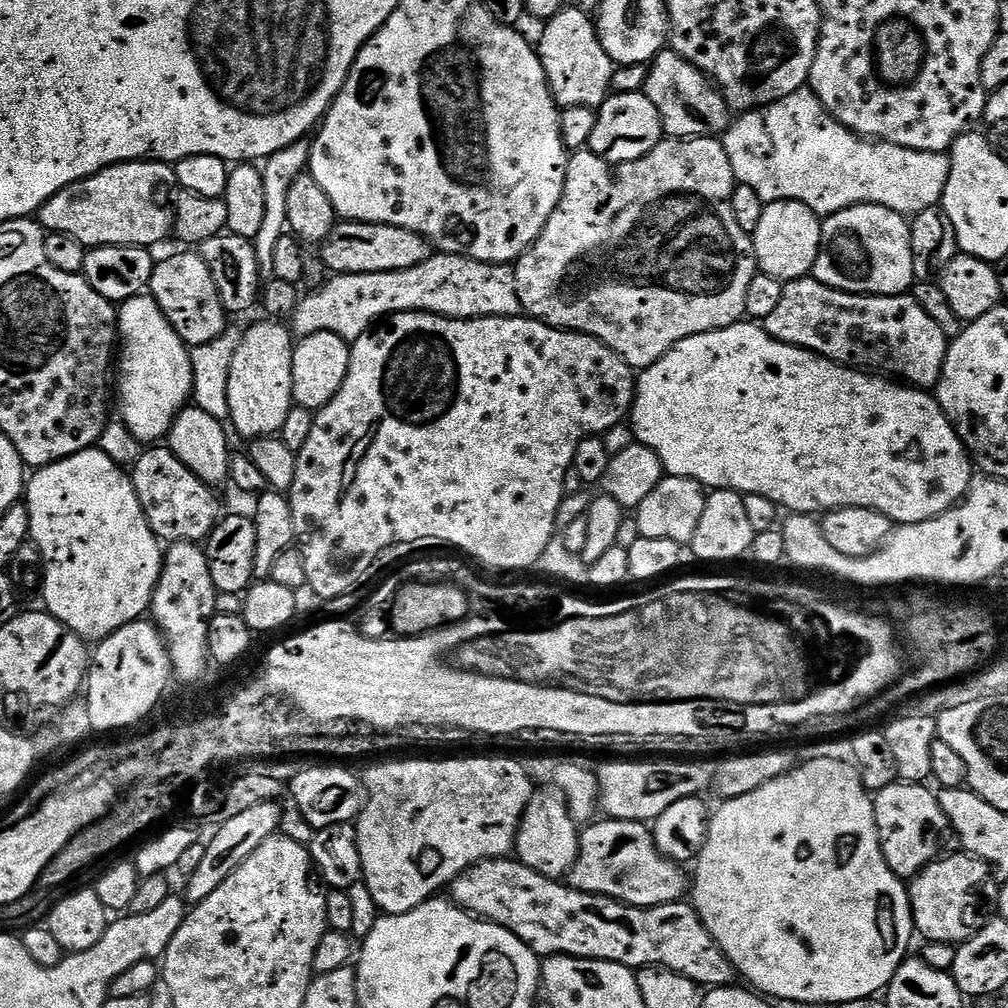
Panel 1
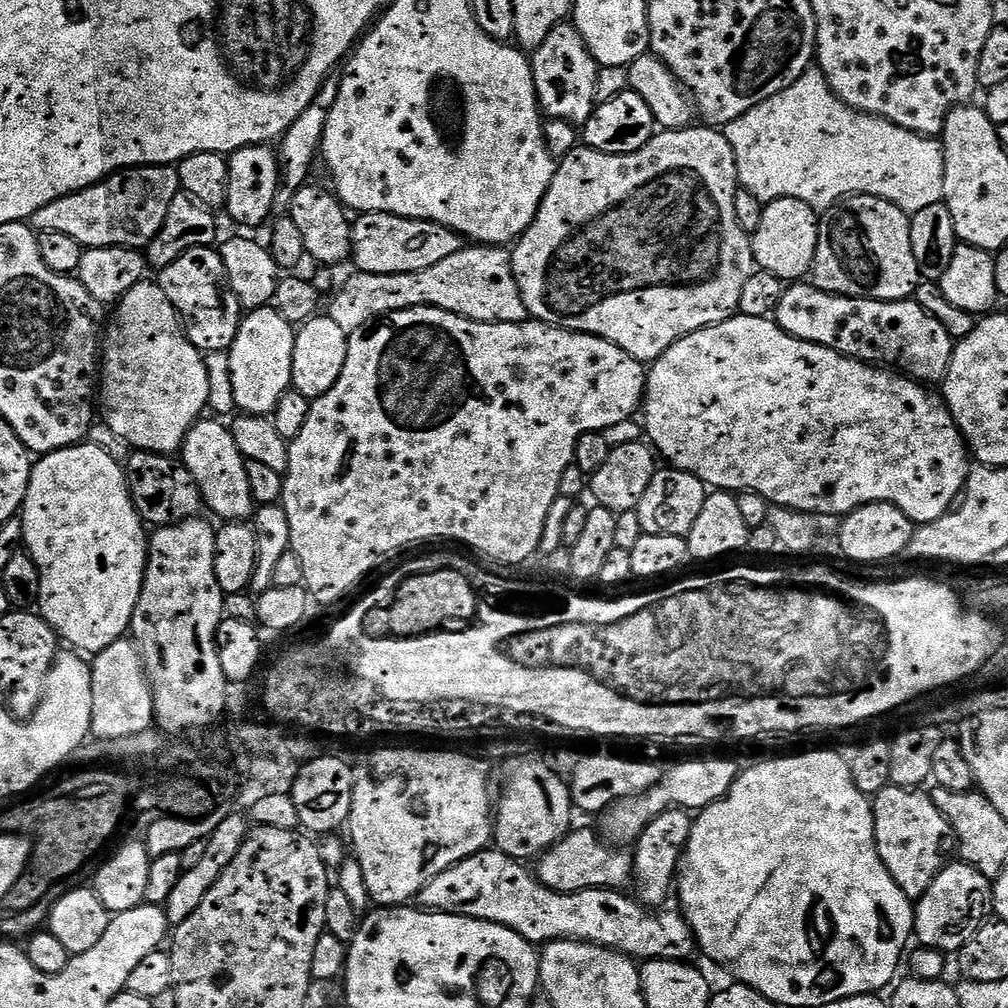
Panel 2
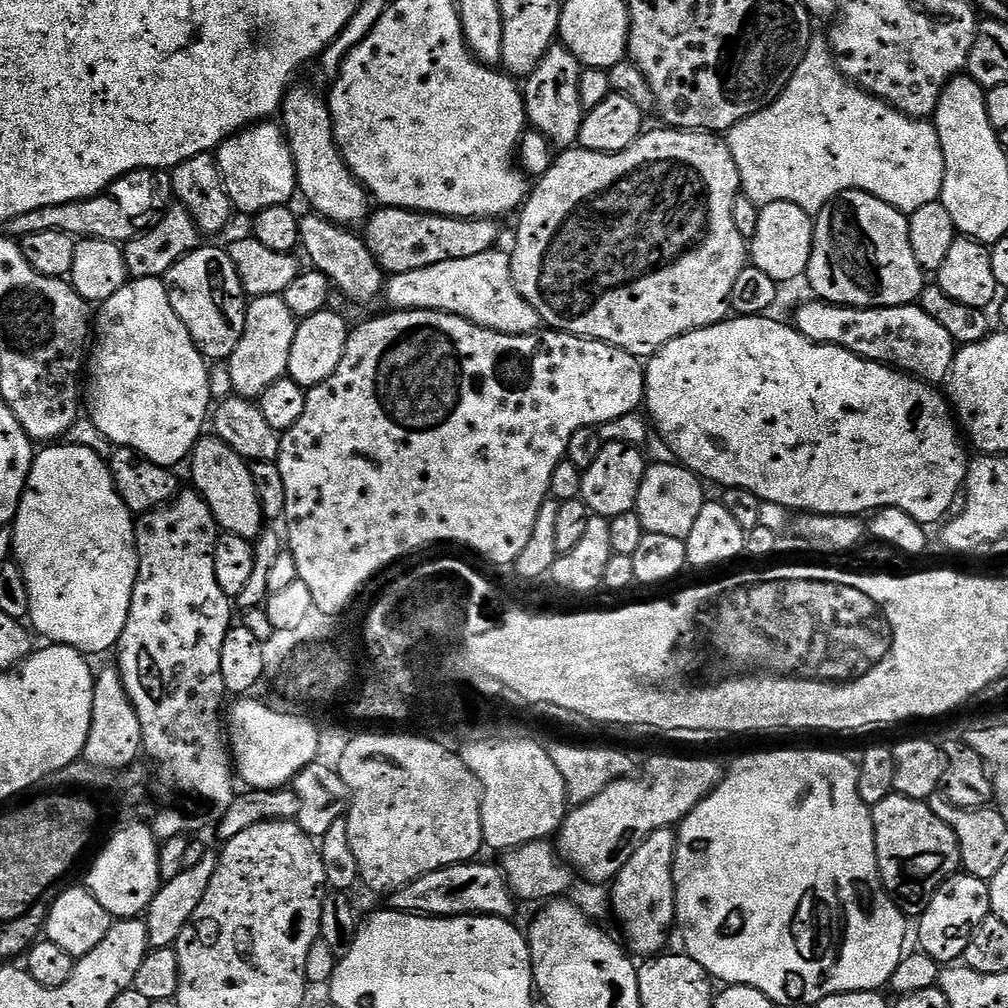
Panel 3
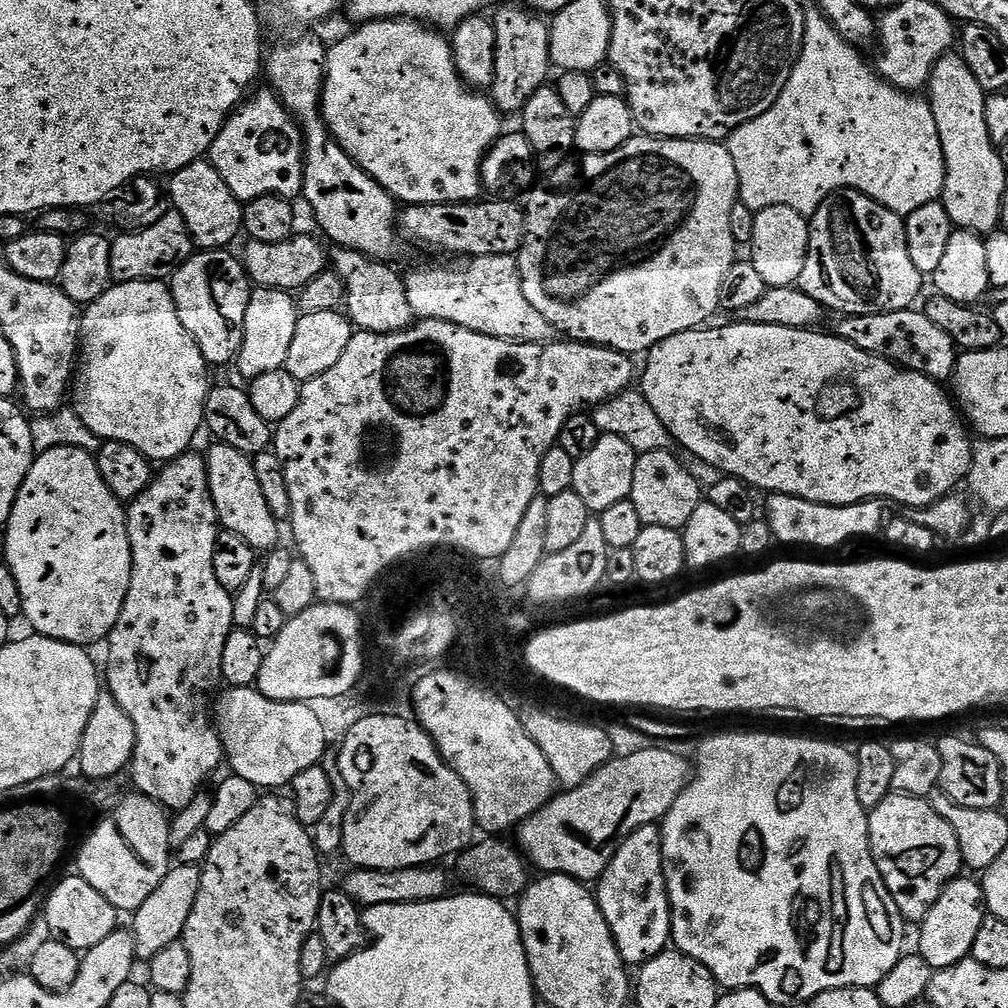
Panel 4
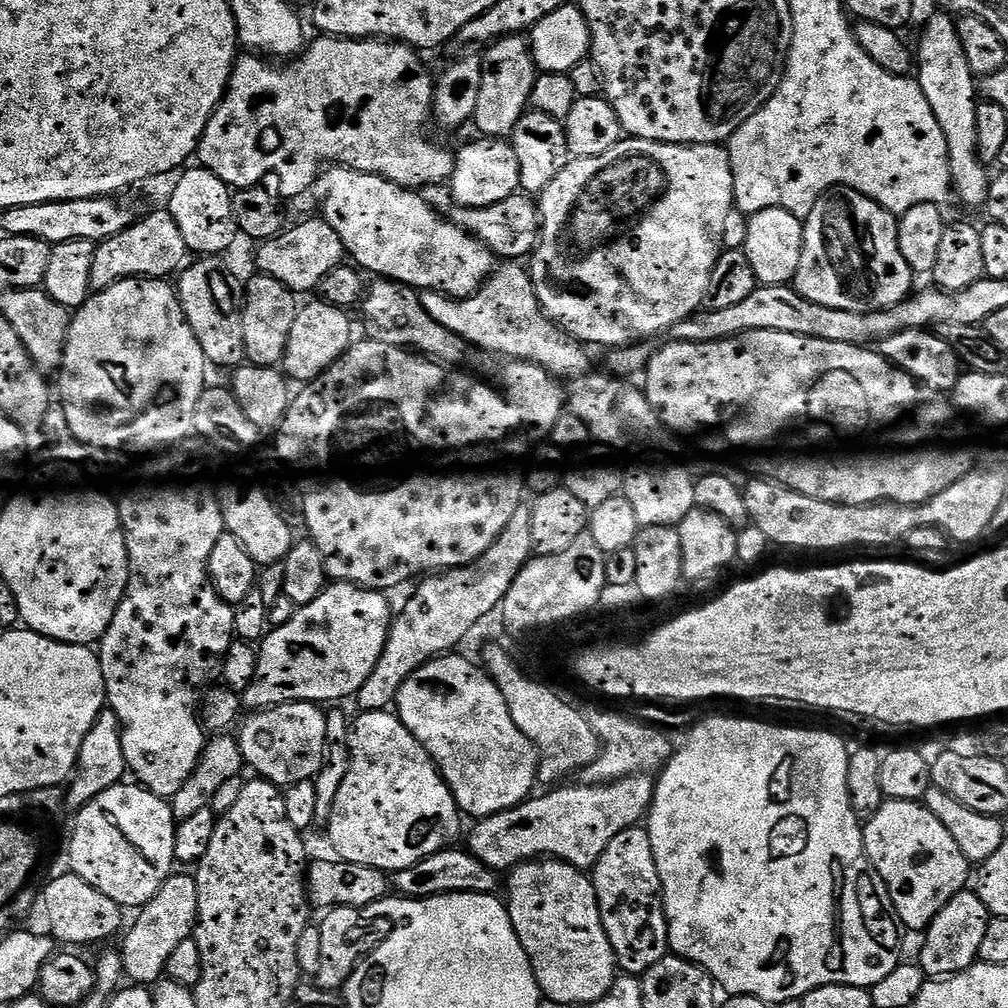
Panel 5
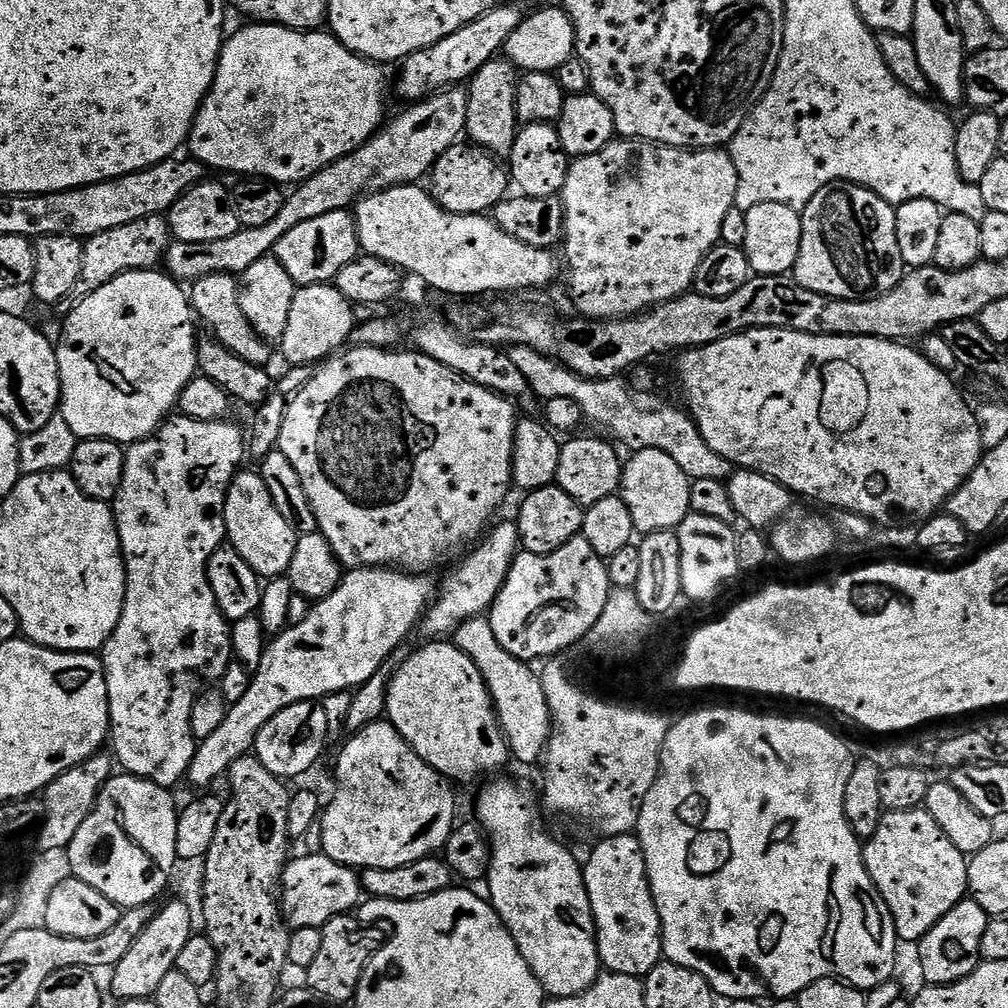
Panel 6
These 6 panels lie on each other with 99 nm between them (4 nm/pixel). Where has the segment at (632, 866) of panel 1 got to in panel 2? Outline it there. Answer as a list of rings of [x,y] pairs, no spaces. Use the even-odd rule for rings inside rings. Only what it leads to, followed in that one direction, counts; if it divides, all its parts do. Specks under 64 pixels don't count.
[[[578,828],[569,831],[567,836],[563,836],[553,848],[549,848],[539,857],[538,879],[540,883],[555,892],[581,892],[591,888],[627,889],[627,884],[629,887],[634,880],[633,853],[623,847],[605,842],[599,835],[596,837],[588,828]]]

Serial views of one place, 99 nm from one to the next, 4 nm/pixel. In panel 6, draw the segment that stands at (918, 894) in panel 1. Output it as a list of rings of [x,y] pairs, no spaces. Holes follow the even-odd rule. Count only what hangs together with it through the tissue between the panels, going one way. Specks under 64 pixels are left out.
[[[970,898],[961,900],[946,918],[942,918],[934,925],[924,939],[919,941],[920,948],[920,972],[925,976],[929,985],[953,984],[964,980],[982,963],[980,951],[982,950],[982,934],[986,931],[990,917],[978,902]]]

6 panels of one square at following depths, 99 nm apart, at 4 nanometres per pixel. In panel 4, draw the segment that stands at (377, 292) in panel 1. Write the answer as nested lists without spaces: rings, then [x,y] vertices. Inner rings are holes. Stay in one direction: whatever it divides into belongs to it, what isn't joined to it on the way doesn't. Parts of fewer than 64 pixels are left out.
[[[515,255],[511,256],[473,256],[461,259],[460,264],[428,264],[425,268],[416,268],[403,277],[406,295],[415,315],[426,320],[445,320],[454,322],[466,330],[486,334],[503,340],[522,340],[526,344],[539,344],[553,335],[552,324],[534,306],[522,292],[520,265]]]

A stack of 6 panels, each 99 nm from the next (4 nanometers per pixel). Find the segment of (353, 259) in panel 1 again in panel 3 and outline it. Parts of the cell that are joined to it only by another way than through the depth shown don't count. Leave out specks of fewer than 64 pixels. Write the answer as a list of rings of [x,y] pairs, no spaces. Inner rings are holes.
[[[379,207],[373,211],[365,223],[364,239],[383,271],[396,275],[407,270],[416,270],[422,266],[430,266],[438,262],[446,262],[454,258],[474,258],[474,254],[493,251],[500,240],[501,221],[486,216],[473,216],[467,220],[462,216],[439,216],[433,212],[414,212],[409,208]]]

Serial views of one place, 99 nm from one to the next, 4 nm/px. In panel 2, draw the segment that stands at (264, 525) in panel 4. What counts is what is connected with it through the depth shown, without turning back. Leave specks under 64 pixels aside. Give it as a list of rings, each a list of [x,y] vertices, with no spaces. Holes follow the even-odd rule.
[[[208,419],[197,420],[188,432],[182,449],[182,463],[186,470],[190,470],[206,508],[214,515],[221,516],[221,521],[224,522],[247,521],[253,515],[254,505],[250,494],[250,482],[246,479],[244,455],[234,443],[231,427],[219,419]]]

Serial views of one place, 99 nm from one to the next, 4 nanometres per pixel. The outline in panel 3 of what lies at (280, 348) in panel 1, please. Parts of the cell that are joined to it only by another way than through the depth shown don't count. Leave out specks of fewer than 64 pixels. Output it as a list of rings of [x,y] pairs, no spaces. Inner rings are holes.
[[[283,295],[258,296],[249,303],[242,338],[234,354],[226,361],[235,395],[255,401],[264,393],[266,386],[273,385],[278,378],[285,376],[297,323],[297,318],[290,314],[290,307],[286,306]]]

